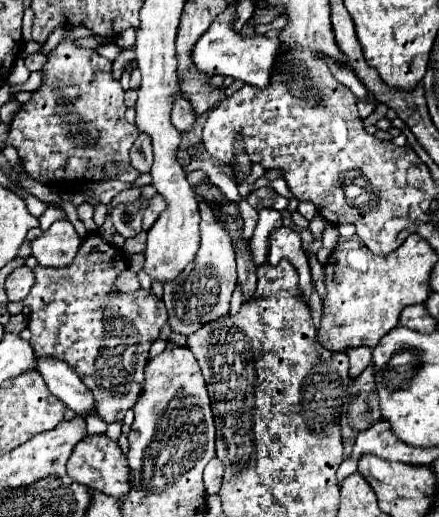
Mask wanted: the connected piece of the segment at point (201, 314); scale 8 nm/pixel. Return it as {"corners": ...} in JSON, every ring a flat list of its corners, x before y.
{"corners":[[200,202,200,232,202,242,194,256,194,260,180,272,174,280,164,284,164,304,168,308,168,322,174,332,178,334,192,334,208,320,216,320,230,310,230,296,236,286,236,260,234,260,234,246,224,230,224,226,216,220,212,208]]}

